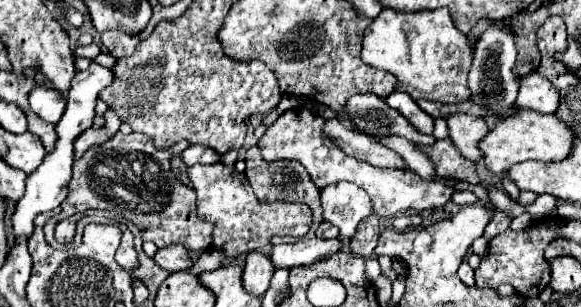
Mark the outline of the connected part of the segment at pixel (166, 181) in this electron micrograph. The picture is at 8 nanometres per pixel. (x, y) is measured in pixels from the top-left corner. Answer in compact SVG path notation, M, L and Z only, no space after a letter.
M118 132L112 140L104 142L102 146L90 148L80 160L74 162L70 192L62 204L62 212L56 218L64 220L76 212L86 212L88 204L92 204L88 202L90 194L90 198L108 198L110 202L114 202L114 206L118 208L116 212L120 212L142 230L142 240L150 240L158 248L170 244L184 244L190 252L210 248L212 224L198 218L196 192L184 186L170 172L172 154L186 148L186 140L176 142L170 148L156 148L152 144L152 138L146 134L132 132L124 136L122 132Z

